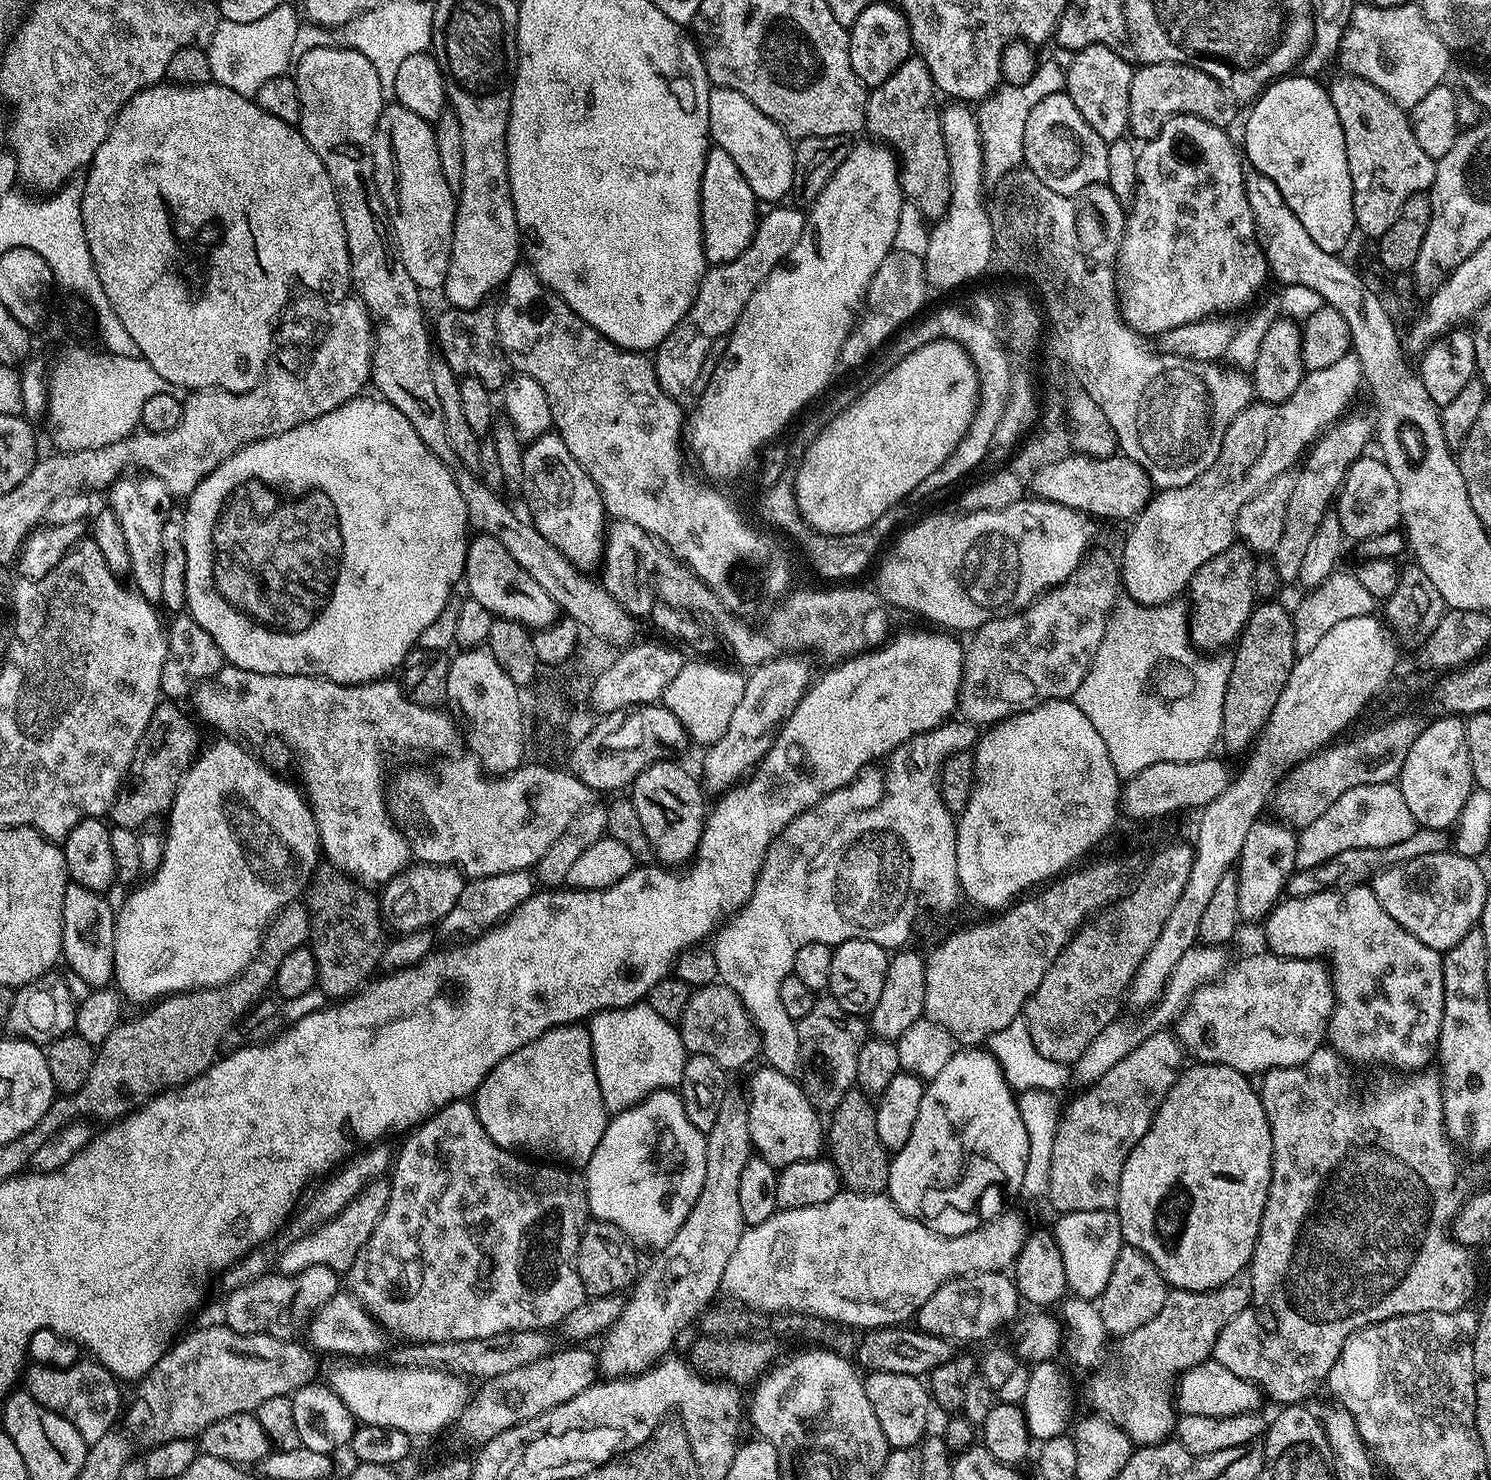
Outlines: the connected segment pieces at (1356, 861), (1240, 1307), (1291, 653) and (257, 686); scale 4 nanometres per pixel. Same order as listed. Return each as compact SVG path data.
M1417 827L1410 838L1385 848L1355 848L1342 850L1342 854L1334 854L1334 858L1326 858L1326 862L1318 862L1318 866L1297 868L1288 880L1287 895L1291 898L1306 898L1319 892L1334 892L1345 888L1359 889L1367 885L1376 875L1392 868L1395 864L1404 864L1407 860L1422 858L1426 854L1438 854L1449 851L1450 836L1447 831L1438 828Z
M1248 1274L1235 1276L1228 1284L1220 1288L1211 1288L1208 1292L1173 1291L1162 1310L1158 1310L1158 1314L1154 1314L1154 1318L1146 1322L1146 1326L1138 1326L1138 1330L1119 1341L1120 1356L1124 1359L1120 1368L1105 1367L1093 1375L1097 1376L1088 1384L1091 1411L1117 1424L1132 1439L1133 1445L1163 1444L1175 1433L1178 1419L1178 1409L1174 1403L1174 1381L1212 1356L1212 1347L1216 1345L1220 1331L1249 1307L1251 1298L1252 1277Z
M1277 602L1257 603L1244 633L1240 635L1231 653L1232 669L1226 686L1226 698L1222 710L1220 740L1228 743L1232 752L1247 753L1254 741L1268 725L1270 714L1282 698L1282 690L1290 678L1290 670L1298 659L1294 642L1293 613Z
M231 666L221 668L216 676L204 681L194 693L195 700L201 718L213 724L220 731L217 733L227 739L245 746L281 744L296 752L299 783L308 805L312 807L323 855L336 867L333 869L337 873L361 886L383 886L409 867L413 854L392 819L390 800L386 795L384 751L392 747L405 748L408 752L455 753L452 751L462 744L462 732L457 721L452 721L444 710L418 706L418 702L410 699L392 678L372 680L368 684L339 684L323 680L321 676L254 674Z

